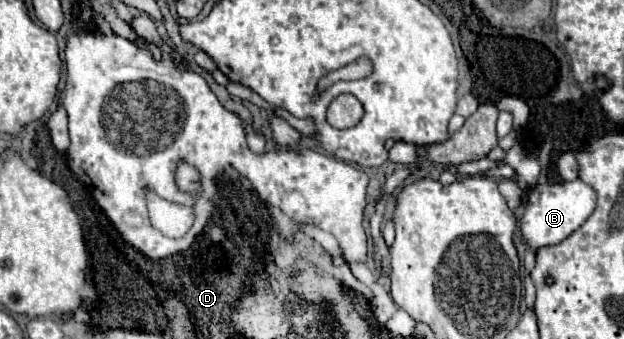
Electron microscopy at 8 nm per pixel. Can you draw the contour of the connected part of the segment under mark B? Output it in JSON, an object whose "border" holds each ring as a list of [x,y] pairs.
{"border":[[[580,178],[574,182],[560,184],[536,184],[530,188],[524,200],[524,214],[520,218],[520,236],[526,246],[538,252],[544,246],[554,246],[566,240],[574,230],[578,230],[594,210],[594,190],[586,186]]]}

